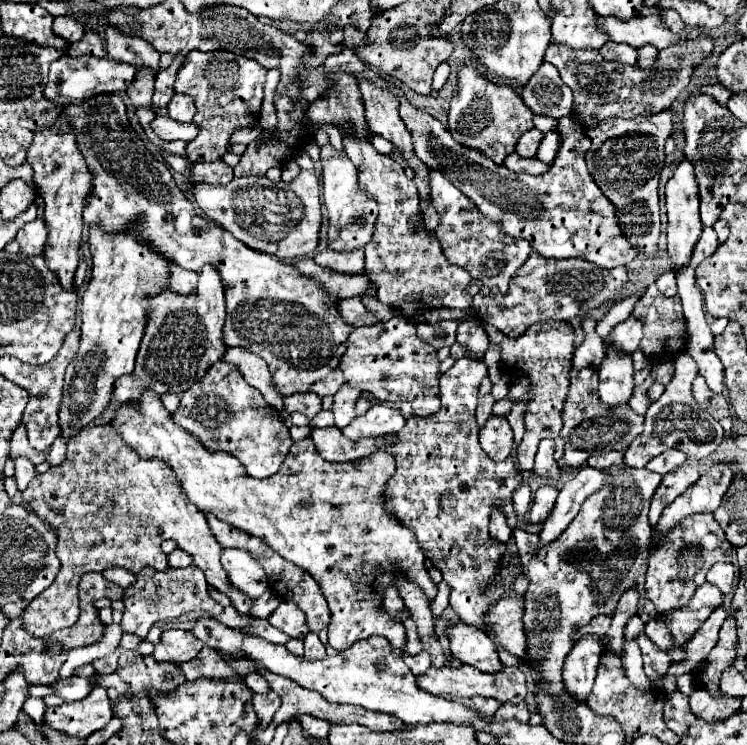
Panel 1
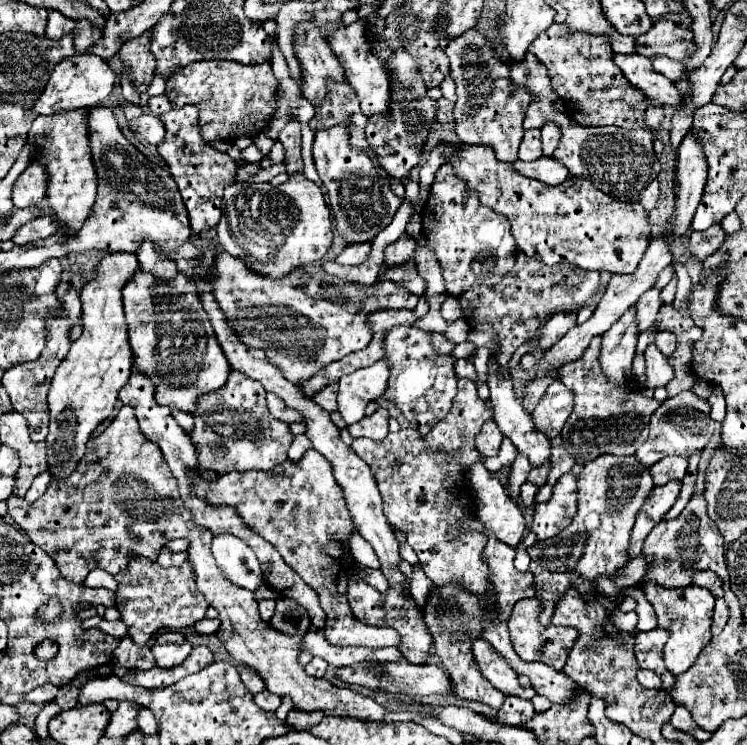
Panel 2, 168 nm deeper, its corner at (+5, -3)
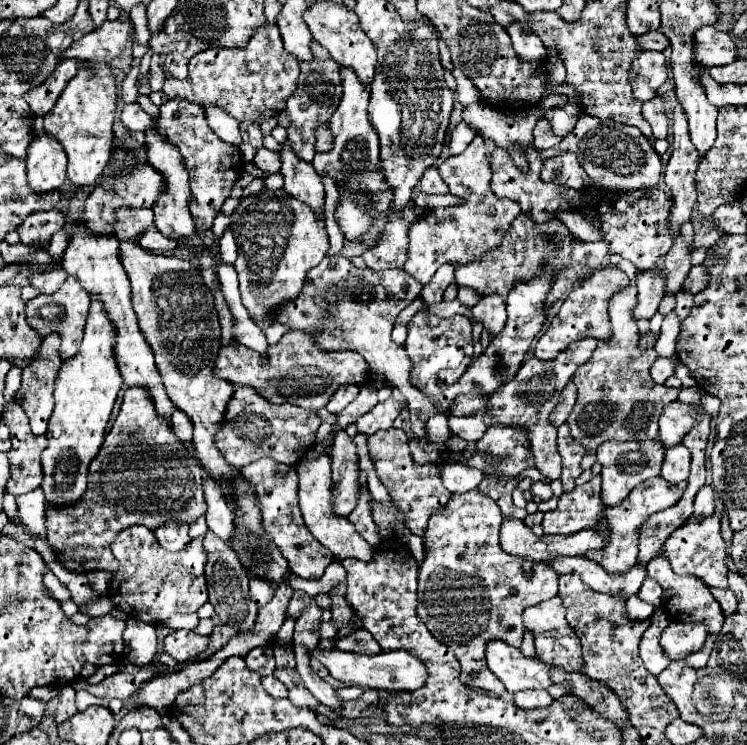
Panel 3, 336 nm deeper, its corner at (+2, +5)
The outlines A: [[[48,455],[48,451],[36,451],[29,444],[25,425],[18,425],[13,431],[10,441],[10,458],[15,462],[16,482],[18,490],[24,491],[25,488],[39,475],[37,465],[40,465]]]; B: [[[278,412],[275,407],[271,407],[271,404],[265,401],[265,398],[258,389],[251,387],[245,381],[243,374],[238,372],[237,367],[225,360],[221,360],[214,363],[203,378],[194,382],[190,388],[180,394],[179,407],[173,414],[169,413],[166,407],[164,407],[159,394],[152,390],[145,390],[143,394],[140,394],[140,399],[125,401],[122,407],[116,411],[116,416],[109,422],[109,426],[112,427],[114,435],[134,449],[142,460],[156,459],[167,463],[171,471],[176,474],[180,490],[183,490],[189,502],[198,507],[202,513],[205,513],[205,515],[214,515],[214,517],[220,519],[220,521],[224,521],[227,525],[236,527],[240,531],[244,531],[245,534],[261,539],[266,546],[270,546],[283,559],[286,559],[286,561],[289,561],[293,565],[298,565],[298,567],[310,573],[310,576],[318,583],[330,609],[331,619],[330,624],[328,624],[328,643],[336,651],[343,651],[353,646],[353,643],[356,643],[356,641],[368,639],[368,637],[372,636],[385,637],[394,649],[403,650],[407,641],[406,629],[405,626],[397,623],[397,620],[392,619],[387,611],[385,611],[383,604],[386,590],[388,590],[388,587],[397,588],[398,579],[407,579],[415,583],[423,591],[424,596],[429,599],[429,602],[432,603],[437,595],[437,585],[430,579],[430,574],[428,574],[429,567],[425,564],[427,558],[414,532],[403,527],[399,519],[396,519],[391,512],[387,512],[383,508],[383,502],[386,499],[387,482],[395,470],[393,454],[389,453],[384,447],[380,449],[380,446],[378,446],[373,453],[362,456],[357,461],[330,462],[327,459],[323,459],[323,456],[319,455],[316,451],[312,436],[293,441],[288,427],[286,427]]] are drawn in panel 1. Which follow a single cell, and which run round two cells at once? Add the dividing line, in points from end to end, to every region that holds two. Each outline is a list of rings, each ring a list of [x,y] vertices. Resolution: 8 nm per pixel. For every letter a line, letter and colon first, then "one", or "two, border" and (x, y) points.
A: two, border (10, 457), (12, 455), (24, 456), (36, 465)
B: two, border (172, 414), (178, 424), (209, 449), (232, 454), (253, 477), (274, 474), (293, 441)

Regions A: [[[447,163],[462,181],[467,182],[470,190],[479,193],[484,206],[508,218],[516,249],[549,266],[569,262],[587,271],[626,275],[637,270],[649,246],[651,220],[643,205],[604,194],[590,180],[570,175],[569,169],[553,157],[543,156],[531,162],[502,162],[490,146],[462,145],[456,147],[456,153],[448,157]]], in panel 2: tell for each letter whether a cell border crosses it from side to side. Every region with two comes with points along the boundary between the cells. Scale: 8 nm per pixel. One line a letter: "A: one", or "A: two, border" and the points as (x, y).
A: two, border (512, 162), (512, 165), (524, 175), (538, 179), (548, 185), (558, 185), (569, 174)

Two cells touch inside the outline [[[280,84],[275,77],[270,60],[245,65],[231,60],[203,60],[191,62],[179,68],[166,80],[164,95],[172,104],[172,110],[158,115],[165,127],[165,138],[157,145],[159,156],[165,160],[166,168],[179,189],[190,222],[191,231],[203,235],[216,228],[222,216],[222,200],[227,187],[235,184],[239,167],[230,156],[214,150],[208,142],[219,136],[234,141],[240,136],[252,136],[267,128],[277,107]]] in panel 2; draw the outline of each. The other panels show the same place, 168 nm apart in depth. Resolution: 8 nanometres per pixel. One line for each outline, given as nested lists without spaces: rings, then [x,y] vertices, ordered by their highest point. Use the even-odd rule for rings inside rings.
[[[203,60],[191,62],[184,68],[179,68],[166,80],[166,91],[164,95],[171,102],[172,109],[183,108],[183,106],[195,105],[198,109],[200,133],[206,143],[219,136],[226,140],[234,141],[240,136],[252,136],[267,128],[273,118],[277,107],[278,91],[280,84],[275,77],[270,60],[253,62],[245,65],[231,60]]]
[[[187,104],[183,108],[169,110],[158,115],[158,118],[165,127],[165,138],[157,145],[157,152],[165,160],[166,168],[175,179],[188,211],[191,231],[203,235],[219,223],[224,191],[235,184],[239,164],[204,141],[195,105]]]

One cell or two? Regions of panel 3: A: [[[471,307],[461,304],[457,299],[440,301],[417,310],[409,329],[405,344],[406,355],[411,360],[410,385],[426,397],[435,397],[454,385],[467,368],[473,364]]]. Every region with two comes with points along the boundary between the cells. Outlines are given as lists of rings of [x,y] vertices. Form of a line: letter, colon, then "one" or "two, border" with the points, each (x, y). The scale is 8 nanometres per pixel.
A: two, border (424, 309), (442, 317), (451, 316), (458, 312), (465, 314), (469, 318)

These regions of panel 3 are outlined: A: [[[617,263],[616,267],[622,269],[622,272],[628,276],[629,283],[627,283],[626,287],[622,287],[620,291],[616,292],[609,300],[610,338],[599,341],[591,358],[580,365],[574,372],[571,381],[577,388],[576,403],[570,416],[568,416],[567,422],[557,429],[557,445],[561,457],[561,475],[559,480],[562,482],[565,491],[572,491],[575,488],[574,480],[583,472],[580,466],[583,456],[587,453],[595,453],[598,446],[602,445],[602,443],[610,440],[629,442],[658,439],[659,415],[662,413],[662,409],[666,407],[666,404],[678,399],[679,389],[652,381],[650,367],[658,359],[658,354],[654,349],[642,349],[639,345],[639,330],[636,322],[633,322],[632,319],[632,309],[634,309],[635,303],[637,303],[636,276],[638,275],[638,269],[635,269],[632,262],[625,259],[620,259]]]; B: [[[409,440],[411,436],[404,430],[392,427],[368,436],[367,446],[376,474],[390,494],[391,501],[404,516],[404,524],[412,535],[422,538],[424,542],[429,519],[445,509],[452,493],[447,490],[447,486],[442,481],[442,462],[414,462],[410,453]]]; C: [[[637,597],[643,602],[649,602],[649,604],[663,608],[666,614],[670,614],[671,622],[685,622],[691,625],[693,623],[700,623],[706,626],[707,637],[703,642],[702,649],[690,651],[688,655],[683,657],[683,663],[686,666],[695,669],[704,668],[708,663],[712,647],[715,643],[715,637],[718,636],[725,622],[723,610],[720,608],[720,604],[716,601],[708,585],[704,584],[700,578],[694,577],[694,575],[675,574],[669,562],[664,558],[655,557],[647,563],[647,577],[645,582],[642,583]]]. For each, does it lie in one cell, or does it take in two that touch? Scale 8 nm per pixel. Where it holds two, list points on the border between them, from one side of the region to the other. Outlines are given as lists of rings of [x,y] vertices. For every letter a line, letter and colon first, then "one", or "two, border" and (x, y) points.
A: two, border (565, 422), (570, 436), (587, 452)
B: one
C: two, border (647, 576), (661, 588), (660, 606)

